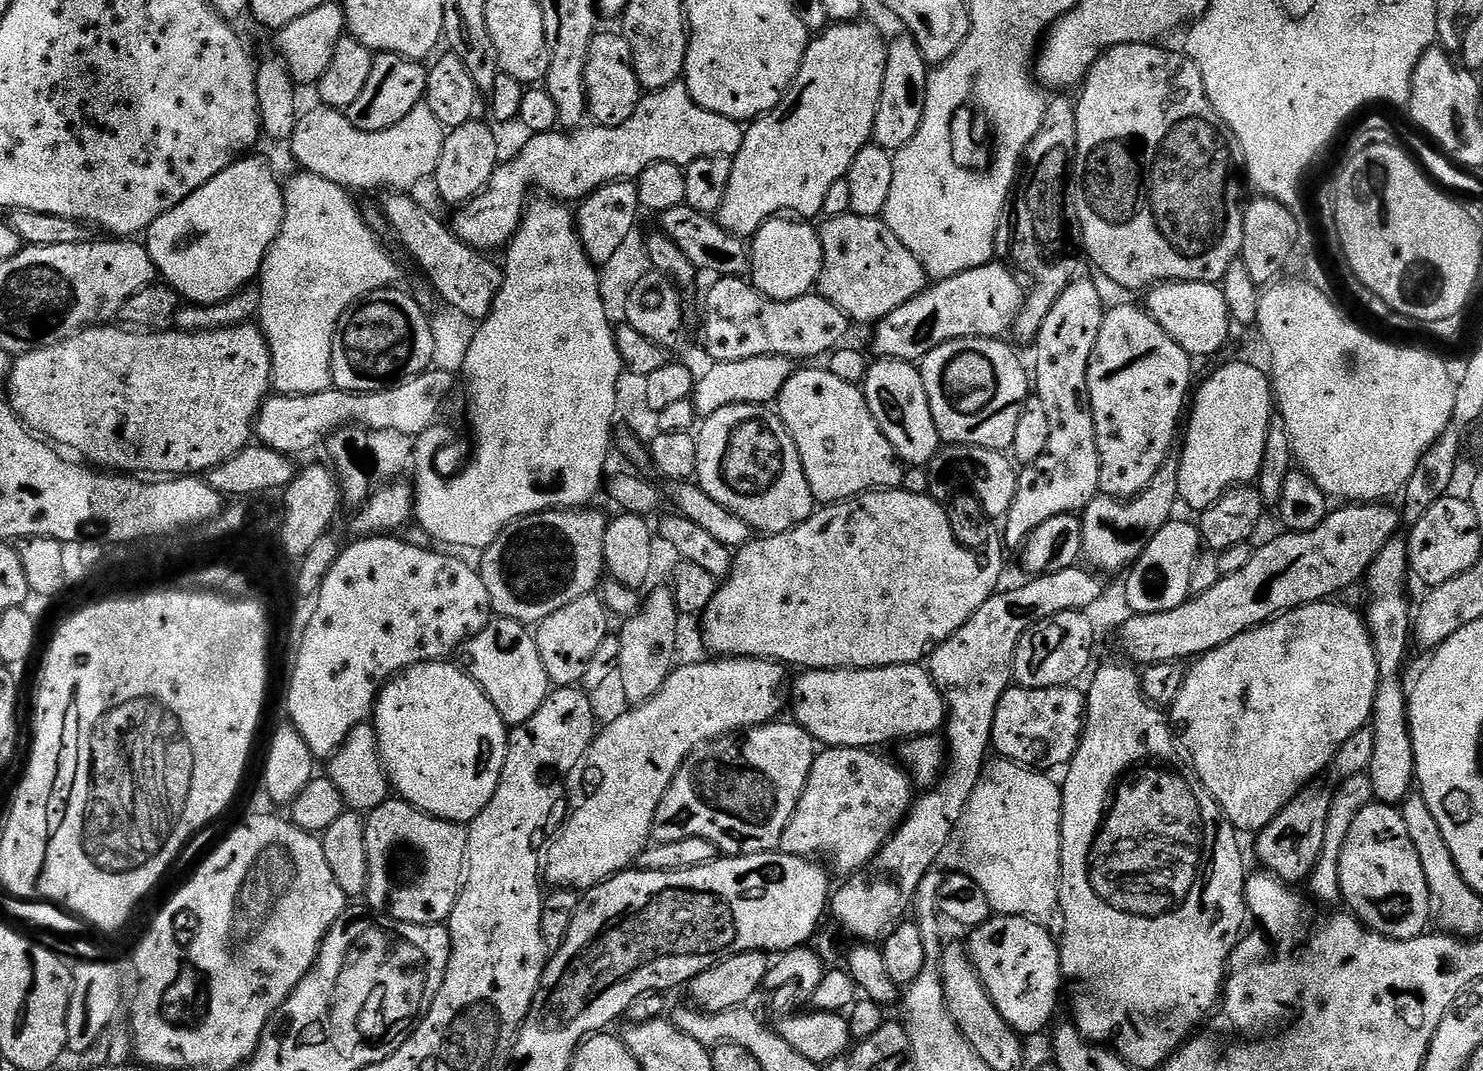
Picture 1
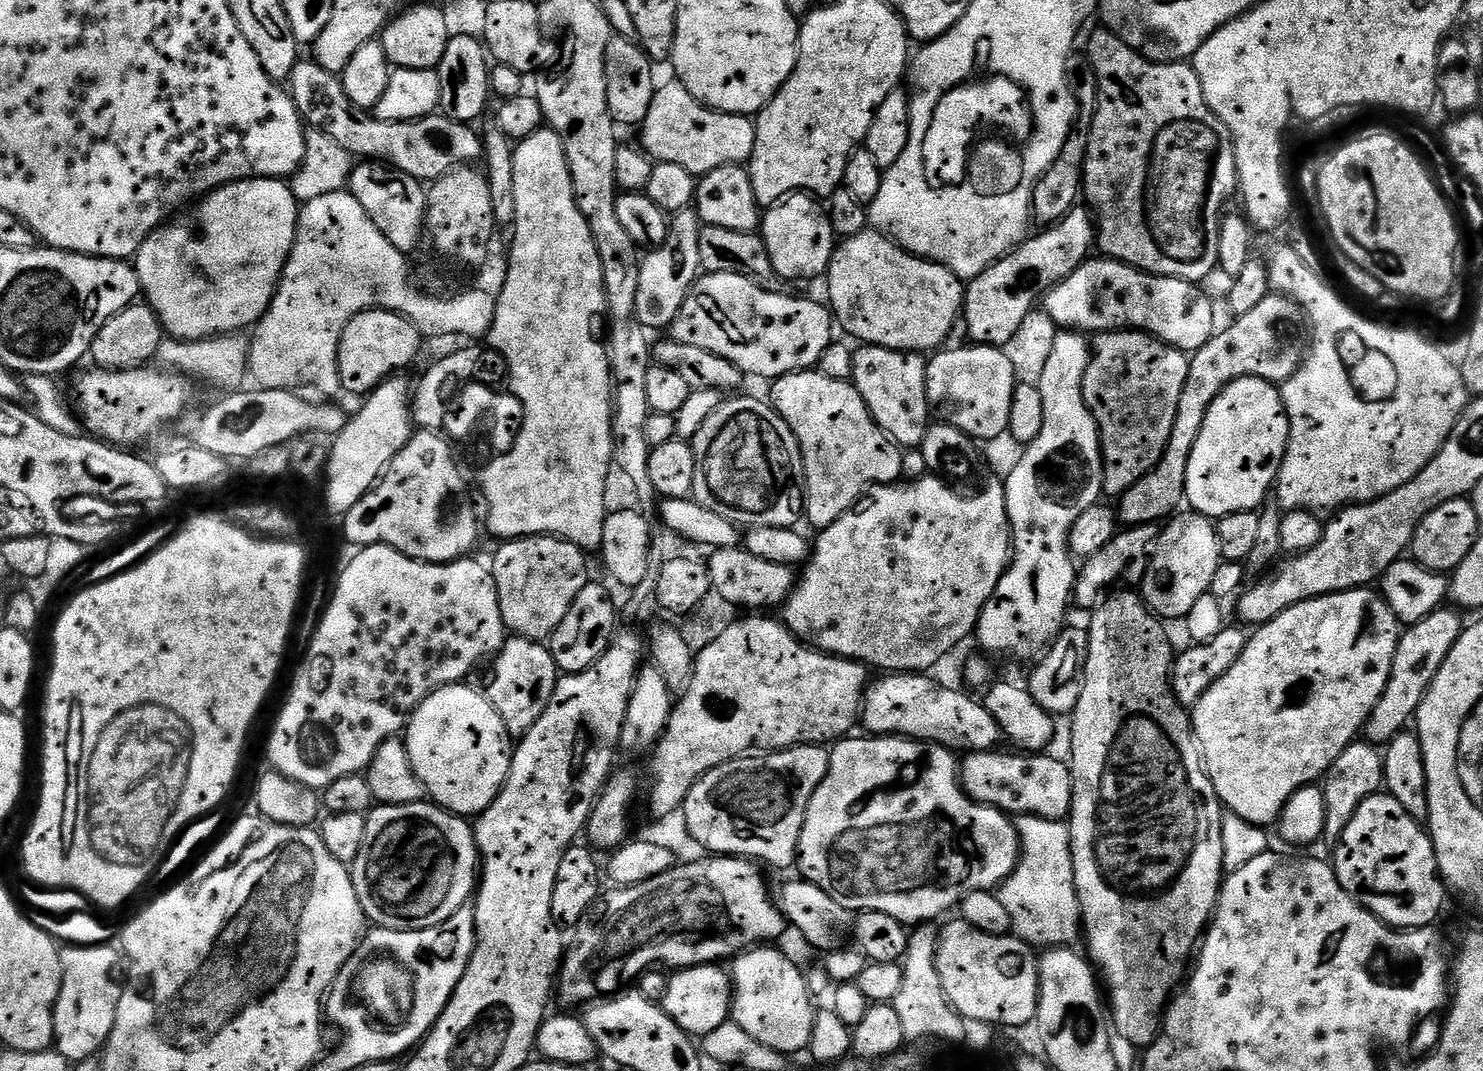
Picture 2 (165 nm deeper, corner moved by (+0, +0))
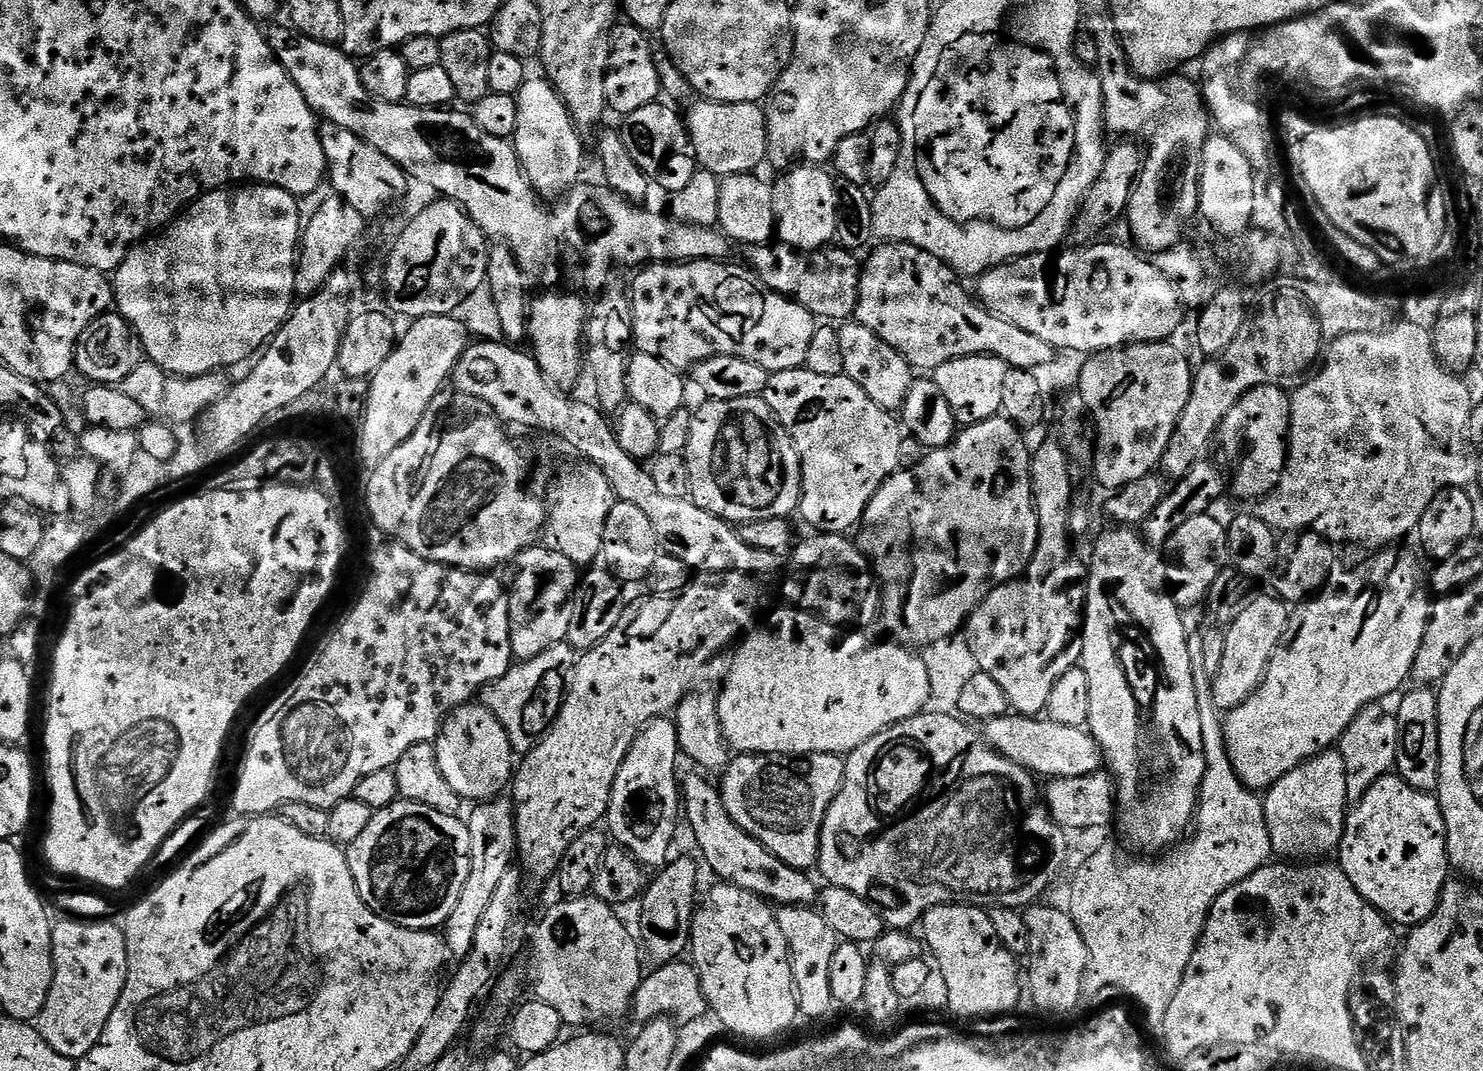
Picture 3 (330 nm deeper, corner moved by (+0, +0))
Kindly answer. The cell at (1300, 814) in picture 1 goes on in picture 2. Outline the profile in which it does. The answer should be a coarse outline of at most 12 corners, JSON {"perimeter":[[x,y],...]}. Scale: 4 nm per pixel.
{"perimeter":[[1441,606],[1403,629],[1363,735],[1377,746],[1413,723],[1462,631]]}

